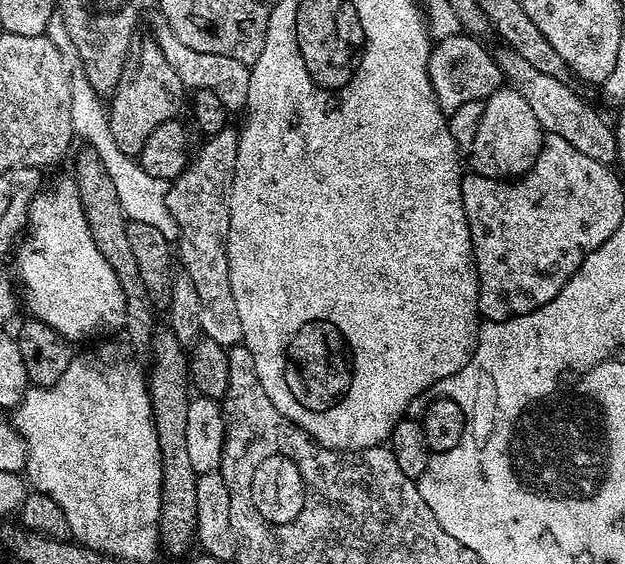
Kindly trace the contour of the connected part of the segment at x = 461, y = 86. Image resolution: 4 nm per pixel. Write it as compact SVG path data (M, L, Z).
M462 32L438 39L432 45L427 71L437 96L437 104L444 114L450 116L454 110L461 108L461 104L469 104L469 100L492 98L504 85L505 79L495 62L494 53L490 49L487 51L483 45L480 39Z

